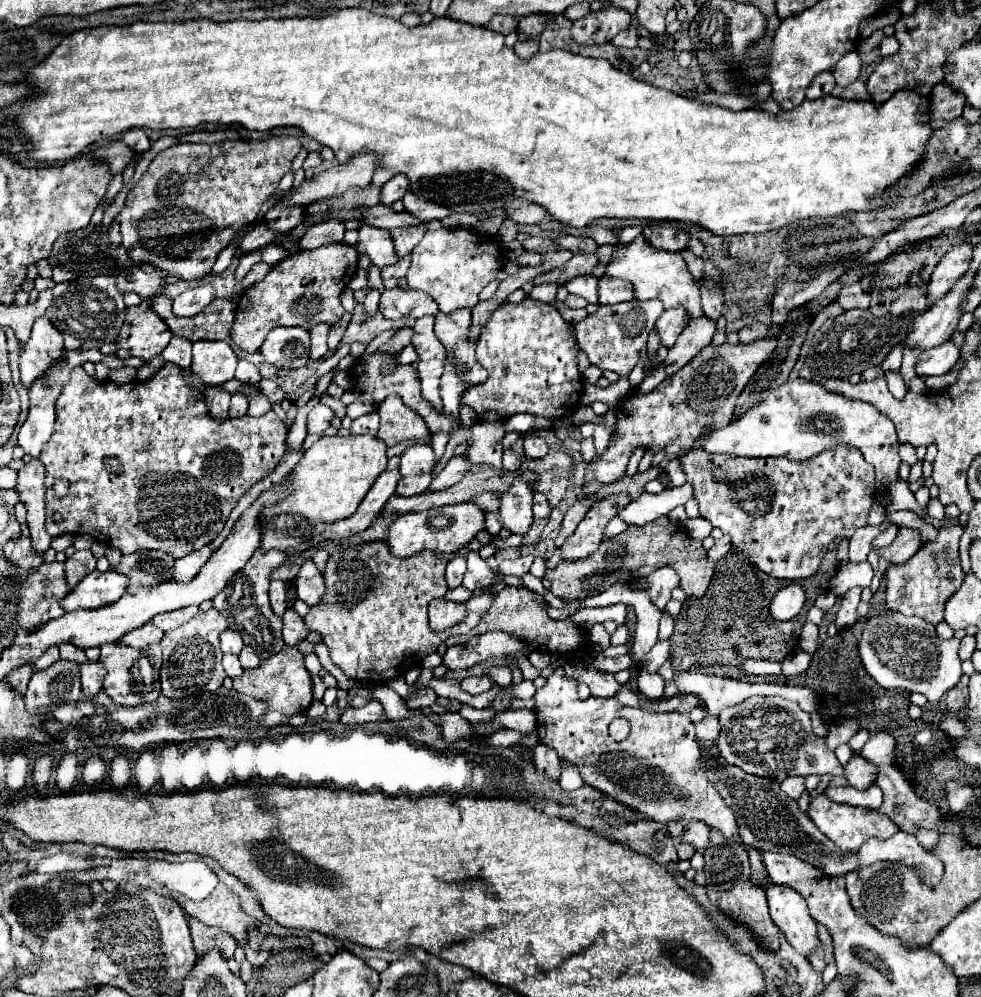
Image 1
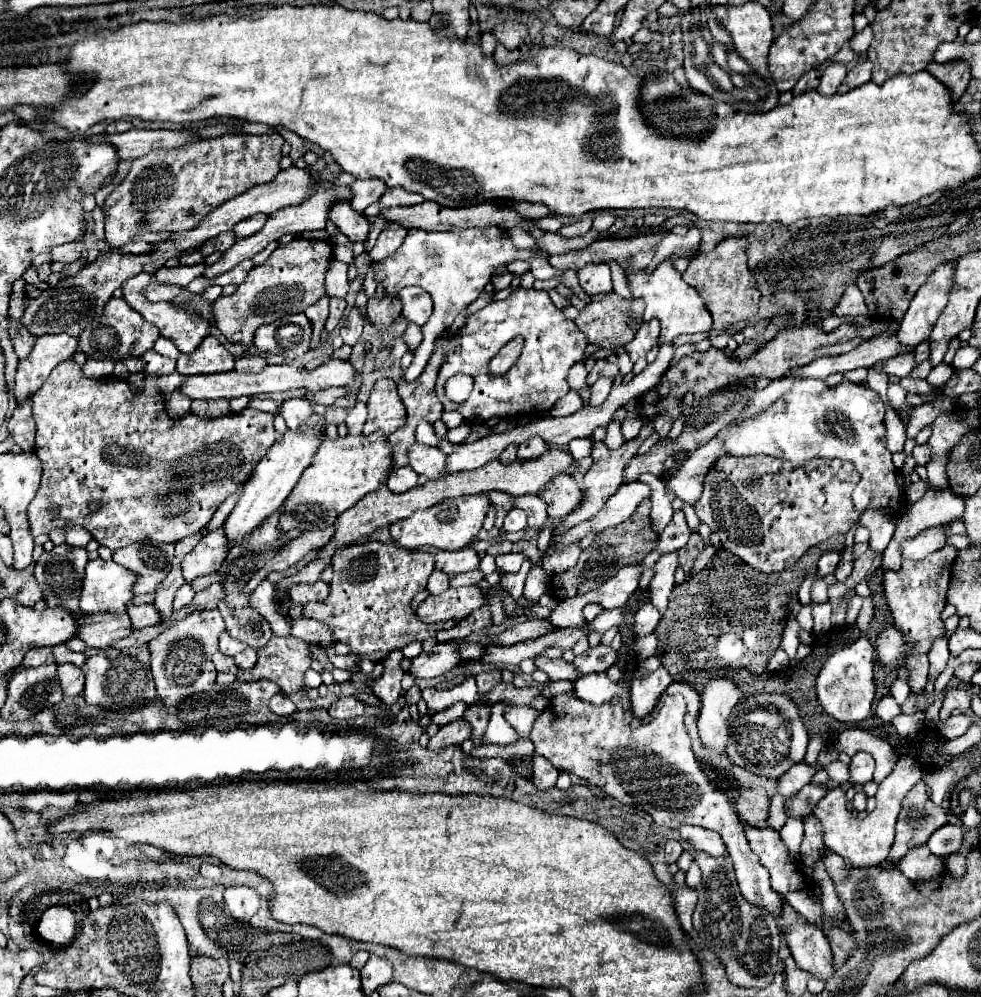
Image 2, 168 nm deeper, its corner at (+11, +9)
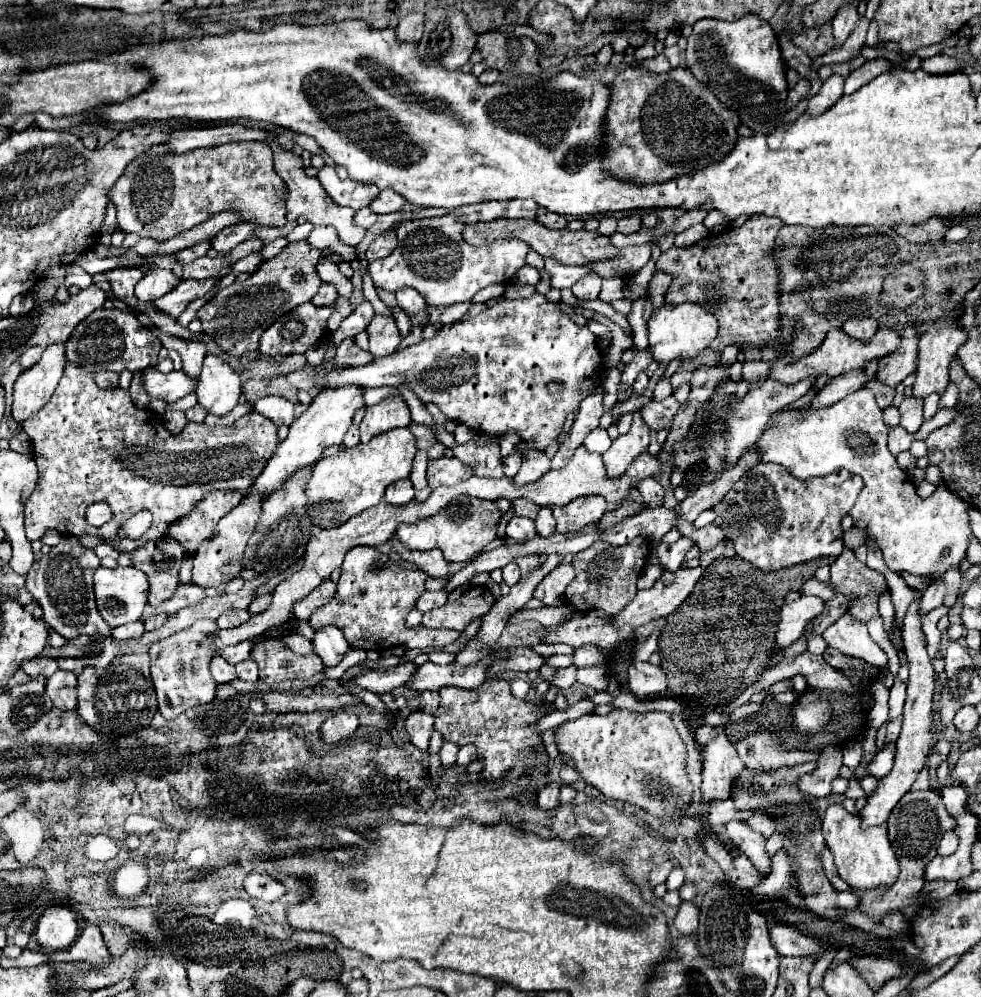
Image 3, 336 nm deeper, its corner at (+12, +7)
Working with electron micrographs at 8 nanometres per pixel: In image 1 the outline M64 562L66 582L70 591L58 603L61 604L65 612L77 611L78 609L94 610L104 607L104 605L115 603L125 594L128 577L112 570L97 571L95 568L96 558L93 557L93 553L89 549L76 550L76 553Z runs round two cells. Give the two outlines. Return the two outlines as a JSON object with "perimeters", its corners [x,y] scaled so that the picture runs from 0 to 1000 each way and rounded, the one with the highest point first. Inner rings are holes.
{"perimeters":[[[[91,551],[77,552],[77,555],[68,560],[65,568],[67,575],[67,584],[70,591],[76,590],[76,587],[87,579],[87,577],[98,572],[98,560],[95,559],[95,555]]],[[[95,572],[87,577],[59,605],[66,614],[80,611],[96,612],[123,601],[129,587],[130,579],[121,574]]]]}

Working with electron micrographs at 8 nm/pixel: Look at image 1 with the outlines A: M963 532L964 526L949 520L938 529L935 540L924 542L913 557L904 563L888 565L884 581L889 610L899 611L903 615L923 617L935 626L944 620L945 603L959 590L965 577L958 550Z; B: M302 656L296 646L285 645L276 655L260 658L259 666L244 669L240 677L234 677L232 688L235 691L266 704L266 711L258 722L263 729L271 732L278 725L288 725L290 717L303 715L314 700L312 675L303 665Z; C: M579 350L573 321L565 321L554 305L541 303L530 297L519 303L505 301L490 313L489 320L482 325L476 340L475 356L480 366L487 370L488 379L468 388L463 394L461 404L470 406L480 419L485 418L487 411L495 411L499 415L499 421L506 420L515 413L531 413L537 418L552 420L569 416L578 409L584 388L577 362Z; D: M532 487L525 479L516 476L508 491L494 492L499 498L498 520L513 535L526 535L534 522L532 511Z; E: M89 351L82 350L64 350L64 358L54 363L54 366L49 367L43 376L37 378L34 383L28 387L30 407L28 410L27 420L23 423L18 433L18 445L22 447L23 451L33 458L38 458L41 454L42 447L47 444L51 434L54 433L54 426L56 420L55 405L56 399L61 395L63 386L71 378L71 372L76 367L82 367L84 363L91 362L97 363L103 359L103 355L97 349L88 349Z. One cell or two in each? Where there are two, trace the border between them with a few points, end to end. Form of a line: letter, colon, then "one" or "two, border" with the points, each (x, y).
A: one
B: one
C: one
D: one
E: one

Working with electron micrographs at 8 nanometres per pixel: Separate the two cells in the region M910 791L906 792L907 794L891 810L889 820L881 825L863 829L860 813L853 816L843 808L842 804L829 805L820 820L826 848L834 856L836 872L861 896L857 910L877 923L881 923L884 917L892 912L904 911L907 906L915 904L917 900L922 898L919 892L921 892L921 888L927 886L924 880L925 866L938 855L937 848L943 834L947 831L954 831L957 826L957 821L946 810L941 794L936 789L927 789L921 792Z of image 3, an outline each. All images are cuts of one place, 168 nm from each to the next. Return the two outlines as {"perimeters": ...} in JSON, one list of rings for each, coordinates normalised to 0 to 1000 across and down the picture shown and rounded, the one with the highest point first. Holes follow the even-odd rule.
{"perimeters":[[[[954,791],[940,792],[934,794],[928,792],[916,802],[912,810],[906,815],[905,840],[912,854],[912,860],[917,868],[914,884],[899,892],[885,893],[878,899],[874,913],[889,921],[891,925],[897,925],[903,918],[909,915],[922,914],[939,902],[937,898],[939,891],[945,889],[942,883],[942,872],[948,863],[955,859],[955,851],[961,837],[972,834],[976,823],[967,813],[964,812],[959,796]]],[[[847,806],[837,823],[841,848],[850,859],[852,875],[875,898],[885,893],[899,892],[914,884],[917,868],[905,840],[905,826],[879,830],[877,815],[866,816],[858,806]]]]}

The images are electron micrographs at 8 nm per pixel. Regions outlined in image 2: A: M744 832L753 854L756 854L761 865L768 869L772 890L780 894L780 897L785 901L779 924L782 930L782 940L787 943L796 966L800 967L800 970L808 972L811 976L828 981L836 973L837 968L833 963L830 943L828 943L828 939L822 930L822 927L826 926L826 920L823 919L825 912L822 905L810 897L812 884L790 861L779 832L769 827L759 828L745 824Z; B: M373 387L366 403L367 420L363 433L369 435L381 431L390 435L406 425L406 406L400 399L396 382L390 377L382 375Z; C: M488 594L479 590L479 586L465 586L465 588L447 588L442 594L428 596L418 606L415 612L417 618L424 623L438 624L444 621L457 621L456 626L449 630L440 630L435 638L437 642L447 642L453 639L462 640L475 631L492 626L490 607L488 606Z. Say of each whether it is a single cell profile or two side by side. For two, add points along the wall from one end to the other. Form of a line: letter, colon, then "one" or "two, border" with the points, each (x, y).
A: two, border (785, 902), (808, 921), (821, 927)
B: one
C: two, border (487, 601), (472, 611), (457, 621)

